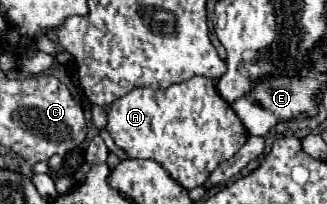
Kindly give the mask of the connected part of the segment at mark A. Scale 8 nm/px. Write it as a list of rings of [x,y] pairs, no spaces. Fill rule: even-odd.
[[[194,76],[166,90],[152,90],[142,86],[134,88],[110,106],[106,130],[110,132],[114,144],[128,152],[128,158],[152,158],[160,162],[170,172],[170,176],[186,188],[202,186],[214,172],[214,168],[220,162],[232,158],[248,138],[248,132],[232,110],[232,106],[216,92],[214,82],[204,76]]]

